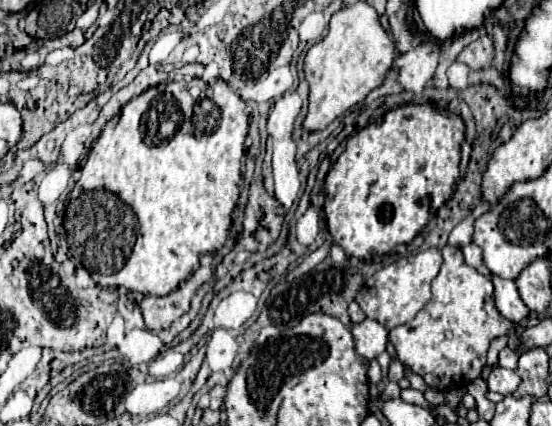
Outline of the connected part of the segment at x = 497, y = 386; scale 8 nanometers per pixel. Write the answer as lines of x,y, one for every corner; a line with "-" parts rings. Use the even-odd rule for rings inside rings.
494,368
488,376
488,390
500,392
500,394
512,394
520,384
520,376
516,370
506,370
506,368

